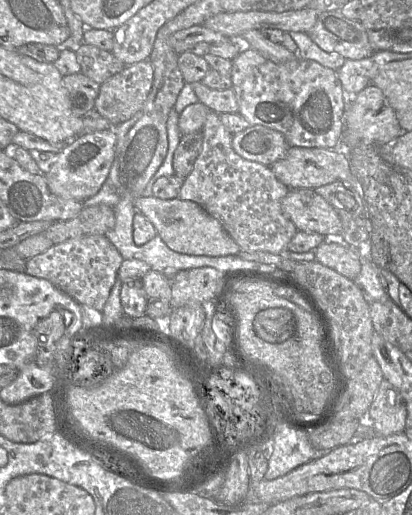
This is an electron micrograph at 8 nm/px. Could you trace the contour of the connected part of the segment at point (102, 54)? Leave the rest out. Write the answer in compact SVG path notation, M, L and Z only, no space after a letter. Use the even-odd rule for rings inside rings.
M84 42L78 46L75 54L81 67L80 72L100 85L126 67L111 51Z

